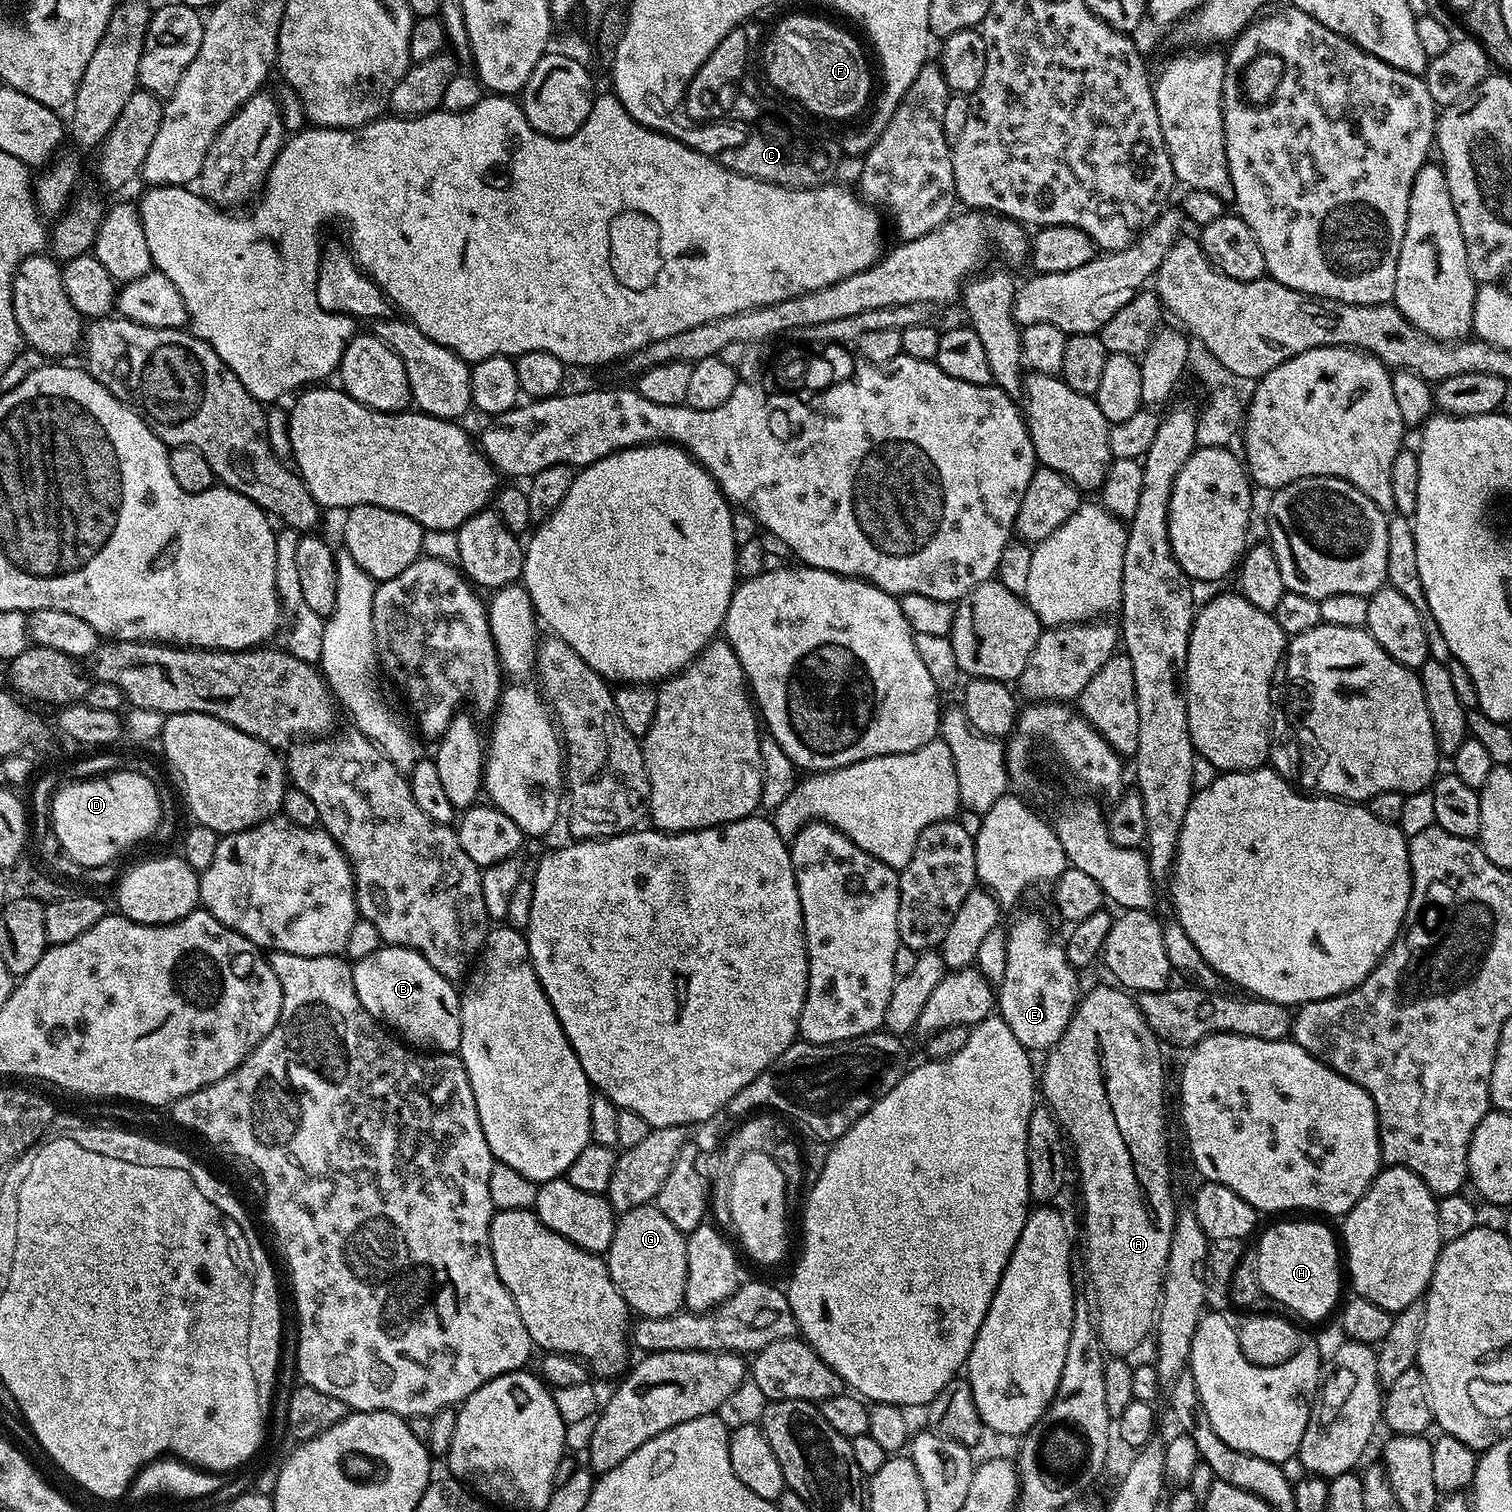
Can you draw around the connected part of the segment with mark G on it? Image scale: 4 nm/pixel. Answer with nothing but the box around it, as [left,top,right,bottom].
[606,1206,688,1318]

